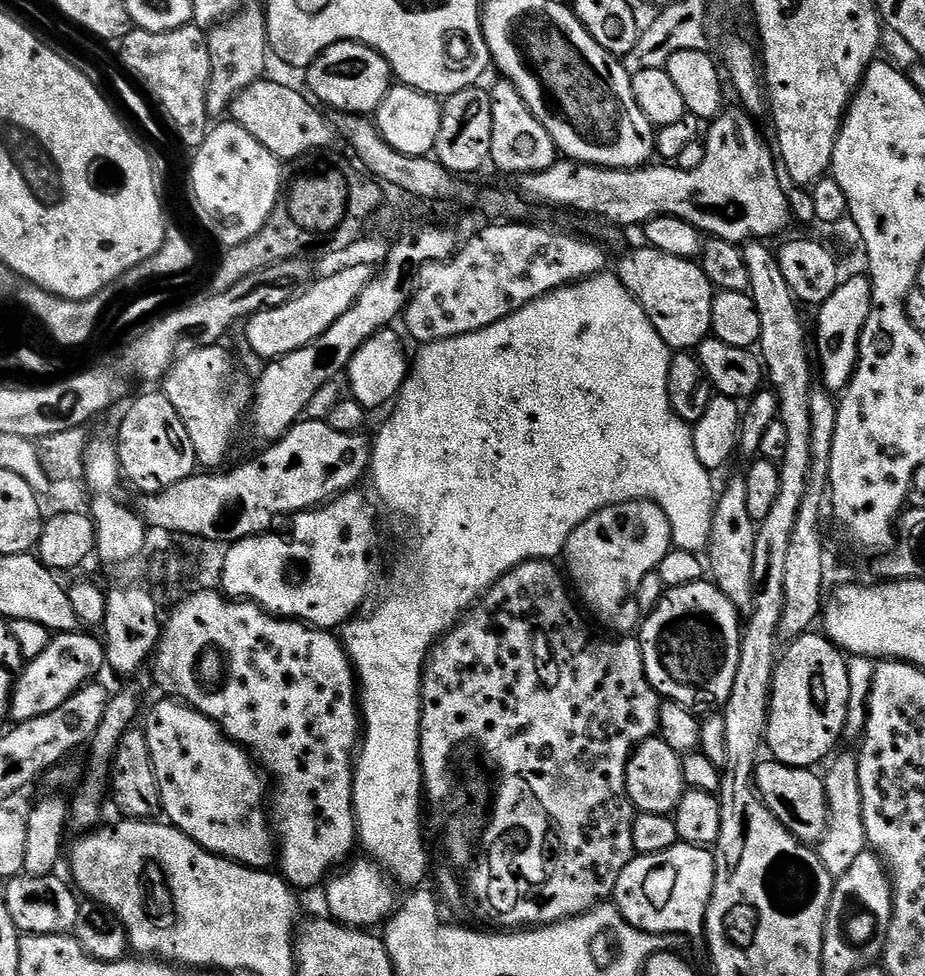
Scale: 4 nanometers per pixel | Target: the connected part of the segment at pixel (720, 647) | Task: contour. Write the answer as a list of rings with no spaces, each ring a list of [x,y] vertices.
[[[707,579],[690,586],[667,589],[654,611],[643,617],[638,628],[644,669],[652,689],[665,701],[680,704],[697,714],[712,714],[723,709],[730,698],[730,690],[734,690],[734,674],[738,674],[741,631],[741,613],[736,611],[730,598]]]

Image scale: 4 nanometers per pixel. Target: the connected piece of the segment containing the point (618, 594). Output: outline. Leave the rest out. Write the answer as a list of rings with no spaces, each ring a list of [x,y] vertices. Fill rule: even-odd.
[[[635,500],[603,508],[586,518],[586,522],[570,534],[562,561],[575,595],[584,599],[583,607],[596,612],[597,618],[612,631],[609,633],[632,634],[641,623],[642,613],[640,607],[630,601],[635,597],[642,578],[655,573],[662,558],[666,558],[673,547],[666,514],[662,514],[657,504]]]

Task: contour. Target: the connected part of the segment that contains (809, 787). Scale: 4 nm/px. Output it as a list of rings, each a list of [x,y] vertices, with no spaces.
[[[773,760],[759,761],[753,780],[756,783],[760,799],[786,826],[788,832],[794,833],[804,843],[819,841],[827,826],[827,799],[823,779],[811,769],[786,767]]]

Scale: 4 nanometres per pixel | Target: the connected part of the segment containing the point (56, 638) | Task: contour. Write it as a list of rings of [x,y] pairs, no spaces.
[[[84,630],[53,635],[50,646],[46,646],[38,658],[23,665],[12,690],[10,716],[13,721],[38,718],[42,714],[50,714],[50,710],[58,710],[66,698],[70,698],[93,678],[99,677],[96,675],[100,671],[105,671],[104,645],[92,636],[95,635]]]

